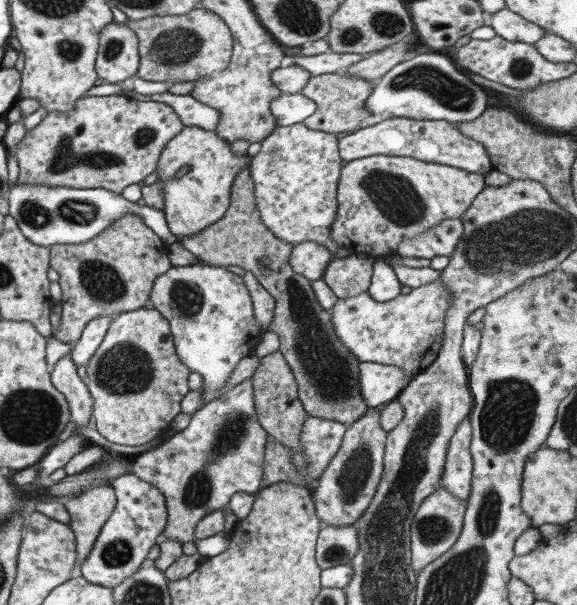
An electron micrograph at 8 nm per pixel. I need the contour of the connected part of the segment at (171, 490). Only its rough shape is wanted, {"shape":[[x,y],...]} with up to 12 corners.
{"shape":[[250,378],[132,460],[164,497],[161,538],[262,482]]}

